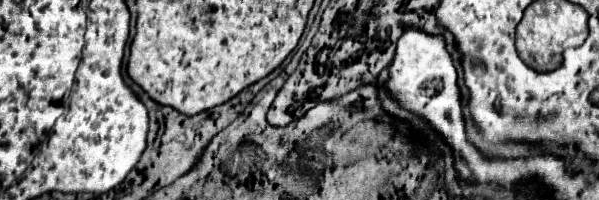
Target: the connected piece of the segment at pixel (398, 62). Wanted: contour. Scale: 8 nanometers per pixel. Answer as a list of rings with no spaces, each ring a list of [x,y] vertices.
[[[408,26],[398,40],[396,56],[390,64],[390,80],[386,82],[386,86],[406,110],[426,118],[430,126],[442,136],[442,140],[452,146],[456,156],[456,170],[464,180],[494,182],[494,158],[484,156],[466,138],[458,72],[452,54],[446,50],[446,38],[442,34],[428,34],[418,26]]]

